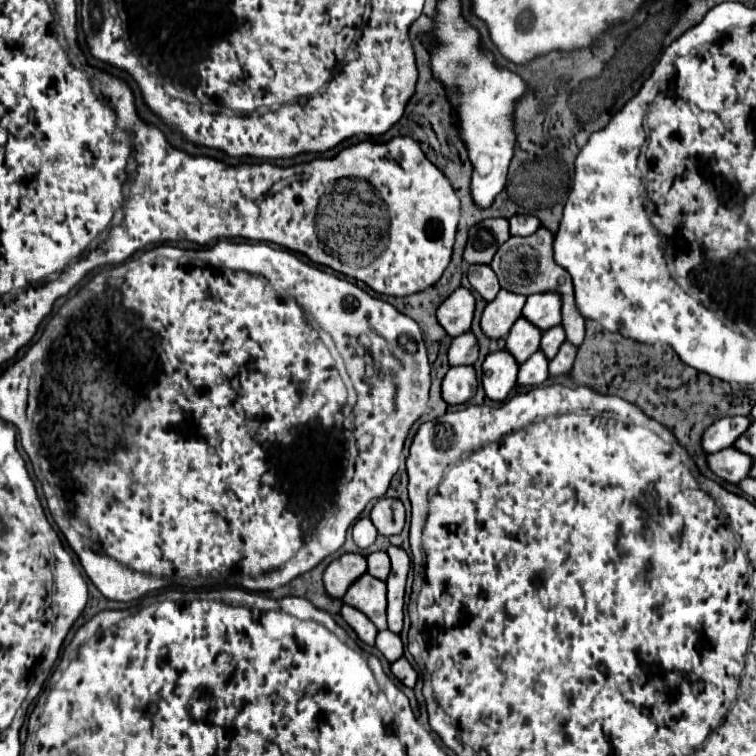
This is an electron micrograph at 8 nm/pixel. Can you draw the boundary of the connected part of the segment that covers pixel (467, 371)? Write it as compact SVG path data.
M473 366L469 368L449 368L447 376L443 378L441 396L449 406L465 404L477 390L477 376Z

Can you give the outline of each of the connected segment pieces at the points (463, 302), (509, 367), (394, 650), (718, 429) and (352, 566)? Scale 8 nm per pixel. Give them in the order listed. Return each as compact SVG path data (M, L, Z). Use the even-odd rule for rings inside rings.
M457 288L439 308L437 308L437 322L443 326L443 330L455 338L469 330L475 310L475 298L471 290Z
M499 350L489 354L483 362L481 376L487 398L493 402L503 402L517 382L517 370L519 366L515 364L513 356L509 356L509 352Z
M383 630L377 634L377 650L387 658L389 664L393 664L395 660L399 660L403 656L403 644L401 638L389 630Z
M733 416L733 418L721 418L713 422L701 436L701 448L705 452L717 452L723 448L733 446L733 440L745 432L745 428L751 424L749 418L745 416Z
M343 554L341 558L333 560L323 574L323 584L327 594L341 600L347 588L365 572L367 572L367 562L361 554Z

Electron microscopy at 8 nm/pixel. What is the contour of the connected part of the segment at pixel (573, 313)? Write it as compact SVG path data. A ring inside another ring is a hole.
M539 228L535 234L527 238L513 236L509 238L493 256L493 262L489 264L495 276L499 278L501 288L511 290L515 294L531 296L531 294L543 294L543 292L557 292L561 296L561 326L565 330L565 340L573 346L581 346L585 338L585 318L577 316L577 308L573 304L573 284L569 284L569 274L563 268L557 268L553 264L553 236L545 232L545 228Z

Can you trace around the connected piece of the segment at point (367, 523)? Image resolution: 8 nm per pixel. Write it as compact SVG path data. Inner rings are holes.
M363 518L353 526L353 542L359 548L371 546L375 542L375 538L377 538L377 530L373 528L373 522L369 518Z

